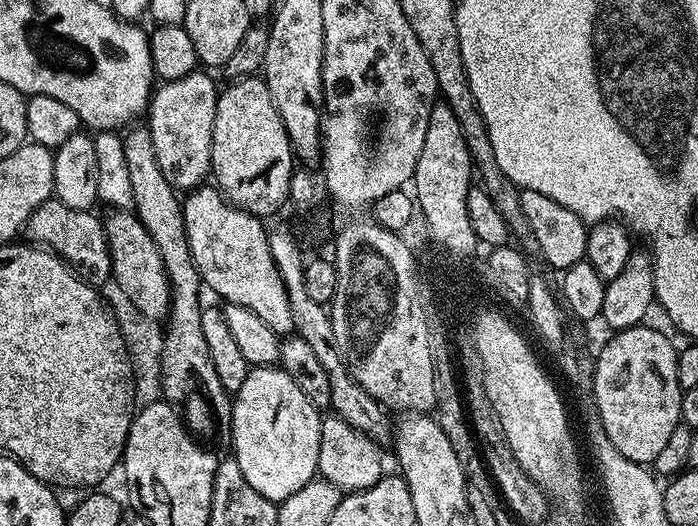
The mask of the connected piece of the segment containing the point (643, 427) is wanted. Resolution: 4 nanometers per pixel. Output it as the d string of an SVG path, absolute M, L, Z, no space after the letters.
M637 326L635 328L621 328L604 344L604 349L600 353L595 353L595 368L592 374L592 392L591 399L594 401L598 414L602 418L602 426L604 428L604 435L607 443L615 451L622 453L626 458L630 458L636 464L643 464L645 466L651 465L651 460L654 462L661 459L662 446L666 446L666 442L670 442L670 436L677 430L678 425L681 423L680 419L680 397L682 389L678 378L676 377L676 357L678 355L677 349L672 349L672 344L660 332L655 332L652 328L644 328L645 326Z

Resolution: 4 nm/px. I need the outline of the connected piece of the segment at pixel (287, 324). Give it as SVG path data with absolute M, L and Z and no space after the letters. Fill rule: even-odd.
M215 186L193 188L185 196L182 207L186 236L194 236L194 225L202 226L202 236L198 246L196 242L192 255L197 272L207 279L220 272L220 288L228 292L227 303L254 310L254 314L258 314L258 318L262 318L262 322L266 322L266 326L273 328L277 334L291 333L294 328L292 302L274 258L268 252L268 238L266 228L260 225L263 224L261 217L230 204ZM201 256L209 259L209 266L205 270Z

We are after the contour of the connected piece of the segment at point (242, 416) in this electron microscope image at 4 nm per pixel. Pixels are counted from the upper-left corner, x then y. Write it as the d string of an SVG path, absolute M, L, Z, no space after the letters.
M256 366L249 371L246 382L242 382L239 392L235 393L232 405L232 444L236 447L234 459L242 466L242 474L258 494L268 500L285 500L294 490L302 490L317 475L318 450L320 449L321 413L302 394L288 373L276 366Z

